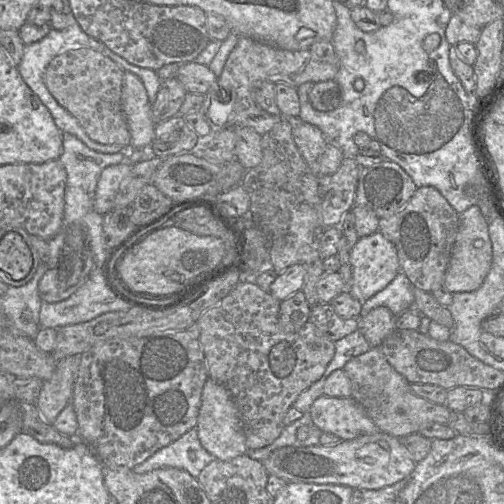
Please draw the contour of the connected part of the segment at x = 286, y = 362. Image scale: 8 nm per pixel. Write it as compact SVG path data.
M241 280L216 305L207 309L197 321L209 377L224 386L233 397L240 414L247 449L271 444L286 427L283 419L297 397L325 373L335 355L335 344L311 321L299 330L285 332L280 326L280 302L262 290L254 280Z

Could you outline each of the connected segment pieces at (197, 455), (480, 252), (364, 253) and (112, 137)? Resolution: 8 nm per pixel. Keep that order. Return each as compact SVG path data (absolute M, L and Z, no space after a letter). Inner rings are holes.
M193 428L135 466L133 471L143 474L156 469L173 467L185 470L193 477L197 477L213 460L215 458L203 448L197 430Z
M477 205L460 214L460 226L453 245L443 288L451 293L471 292L481 287L492 265L489 225Z
M380 231L360 237L350 261L350 292L361 302L383 290L400 272L397 250Z
M80 48L54 57L44 72L44 83L56 101L78 120L93 141L121 145L125 150L130 150L131 136L121 109L123 75L123 69L110 58L91 48Z

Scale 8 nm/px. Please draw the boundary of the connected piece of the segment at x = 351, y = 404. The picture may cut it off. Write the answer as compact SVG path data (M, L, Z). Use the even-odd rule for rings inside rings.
M322 395L313 402L307 413L311 416L313 424L322 432L331 433L342 440L352 440L380 431L363 408L351 397L337 398Z

